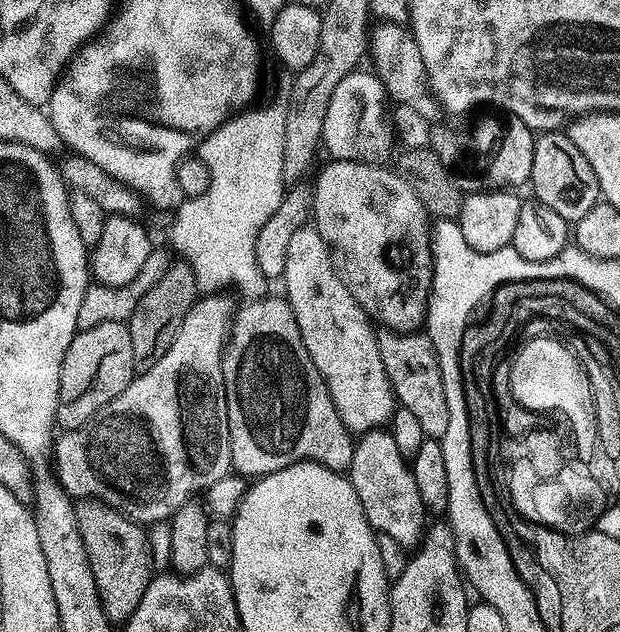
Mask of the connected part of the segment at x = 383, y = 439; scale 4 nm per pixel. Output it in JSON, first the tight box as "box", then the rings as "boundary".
{"box":[349,429,429,547],"boundary":[[[390,429],[364,430],[358,435],[349,477],[353,492],[357,492],[357,500],[361,500],[361,508],[372,530],[393,536],[393,540],[402,546],[418,547],[429,514],[421,500],[421,492],[417,492],[417,480],[413,480],[408,459],[397,446],[397,440]]]}

